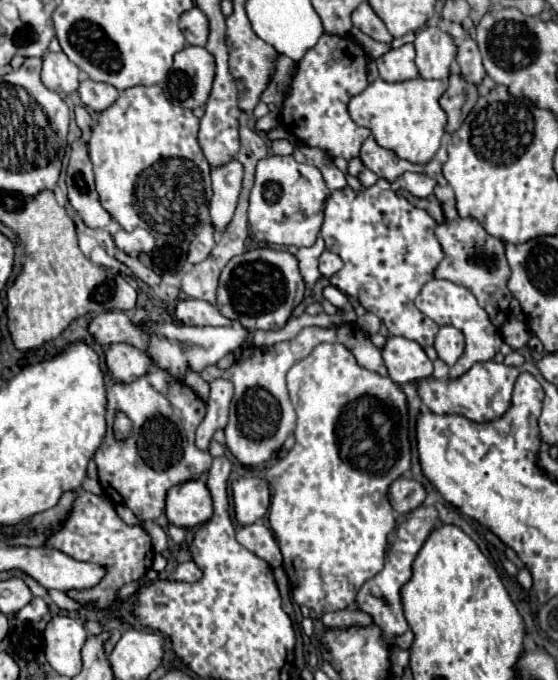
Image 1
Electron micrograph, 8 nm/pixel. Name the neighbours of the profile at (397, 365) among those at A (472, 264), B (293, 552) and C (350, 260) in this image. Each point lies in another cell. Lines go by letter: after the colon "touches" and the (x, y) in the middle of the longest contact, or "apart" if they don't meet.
A: apart
B: touches (391, 380)
C: touches (408, 338)

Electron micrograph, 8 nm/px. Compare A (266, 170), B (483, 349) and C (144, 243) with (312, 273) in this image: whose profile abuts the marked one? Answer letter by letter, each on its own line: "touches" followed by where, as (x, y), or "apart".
A: touches (310, 245)
B: apart
C: apart

